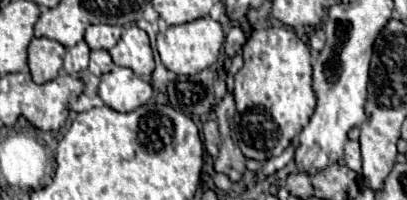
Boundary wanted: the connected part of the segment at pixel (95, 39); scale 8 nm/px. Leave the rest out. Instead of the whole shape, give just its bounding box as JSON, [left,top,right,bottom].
[85,24,121,50]

